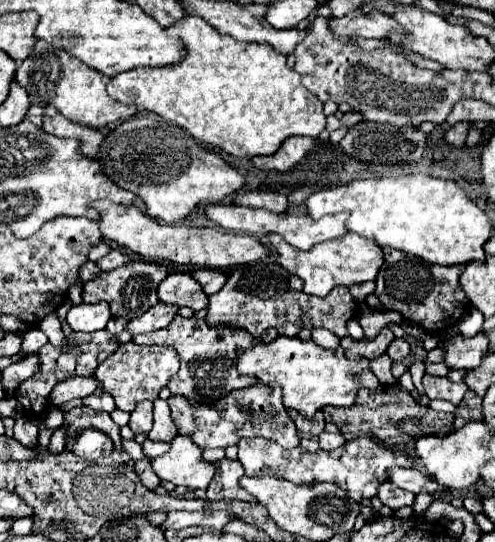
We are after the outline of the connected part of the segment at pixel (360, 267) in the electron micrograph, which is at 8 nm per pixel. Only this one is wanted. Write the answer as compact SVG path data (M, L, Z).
M347 232L343 238L335 238L319 246L313 246L307 252L295 250L287 242L283 242L283 238L279 238L277 234L267 234L267 240L277 250L277 264L285 268L289 274L295 274L297 278L301 278L305 282L303 292L311 296L325 296L327 292L333 290L333 286L339 286L339 284L351 286L351 284L375 280L383 264L381 248L375 246L375 242L367 238L359 238L357 234L351 234L351 232Z

